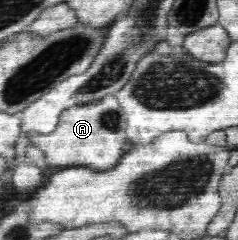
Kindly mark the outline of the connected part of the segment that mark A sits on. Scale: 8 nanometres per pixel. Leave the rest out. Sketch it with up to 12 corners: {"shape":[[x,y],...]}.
{"shape":[[115,95],[25,135],[46,167],[110,170],[128,150]]}

